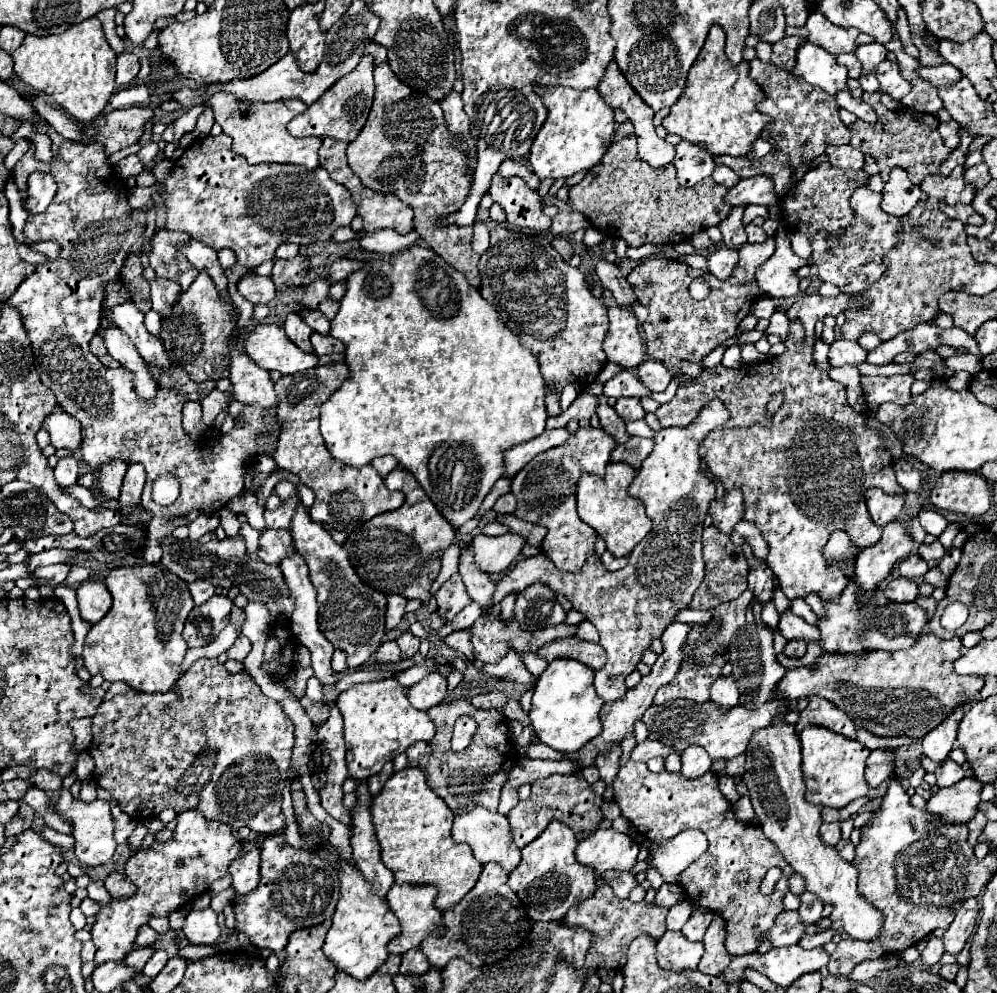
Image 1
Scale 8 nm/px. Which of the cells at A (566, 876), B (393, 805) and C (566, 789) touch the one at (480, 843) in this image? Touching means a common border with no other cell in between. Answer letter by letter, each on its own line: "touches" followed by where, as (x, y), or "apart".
A: touches (518, 864)
B: touches (464, 843)
C: touches (511, 834)

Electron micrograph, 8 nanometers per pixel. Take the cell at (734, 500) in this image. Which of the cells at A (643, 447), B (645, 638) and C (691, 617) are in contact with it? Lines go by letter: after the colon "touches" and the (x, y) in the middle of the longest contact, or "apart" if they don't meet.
A: apart
B: touches (708, 505)
C: apart

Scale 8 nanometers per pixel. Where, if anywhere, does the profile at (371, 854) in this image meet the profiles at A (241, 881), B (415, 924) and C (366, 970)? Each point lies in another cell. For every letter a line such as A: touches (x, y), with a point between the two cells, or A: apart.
A: apart
B: touches (388, 890)
C: touches (367, 883)

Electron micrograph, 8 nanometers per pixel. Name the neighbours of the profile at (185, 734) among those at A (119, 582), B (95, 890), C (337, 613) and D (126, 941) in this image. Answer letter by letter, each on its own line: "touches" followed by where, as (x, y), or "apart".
A: touches (157, 692)
B: apart
C: apart
D: touches (206, 817)

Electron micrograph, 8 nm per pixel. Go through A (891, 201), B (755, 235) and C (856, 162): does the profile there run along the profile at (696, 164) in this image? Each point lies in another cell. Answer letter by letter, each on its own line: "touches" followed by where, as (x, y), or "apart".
A: apart
B: apart
C: apart

